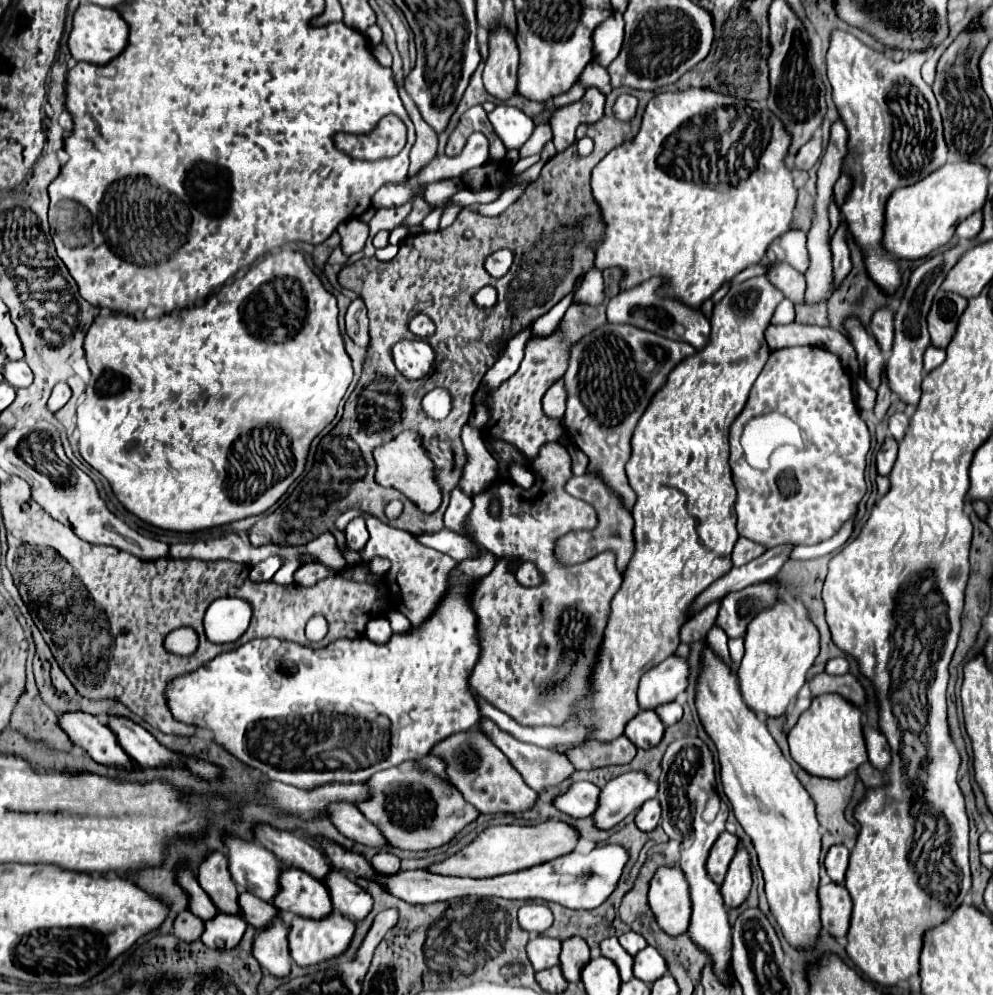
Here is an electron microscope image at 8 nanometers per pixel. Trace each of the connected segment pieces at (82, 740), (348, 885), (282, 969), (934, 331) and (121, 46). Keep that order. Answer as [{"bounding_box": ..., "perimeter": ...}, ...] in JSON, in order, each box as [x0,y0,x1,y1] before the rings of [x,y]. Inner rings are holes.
[{"bounding_box":[59,712,133,768],"perimeter":[[[63,712],[59,714],[59,726],[71,738],[75,746],[81,746],[93,760],[101,764],[117,764],[131,768],[133,760],[119,748],[113,732],[101,718],[87,712]]]},{"bounding_box":[325,872,373,922],"perimeter":[[[331,872],[331,880],[327,880],[325,884],[331,892],[331,902],[333,902],[333,908],[357,922],[357,920],[363,920],[371,910],[373,910],[373,898],[369,892],[365,892],[359,884],[347,880],[341,872]]]},{"bounding_box":[253,924,291,978],"perimeter":[[[275,924],[267,932],[259,932],[253,944],[253,956],[275,978],[285,978],[291,972],[291,954],[287,942],[287,928],[283,924]]]},{"bounding_box":[927,290,967,348],"perimeter":[[[939,290],[935,294],[931,312],[927,316],[933,346],[937,346],[937,348],[949,346],[965,308],[967,308],[967,300],[959,294],[951,294],[945,290]]]},{"bounding_box":[69,2,129,64],"perimeter":[[[81,2],[81,6],[75,12],[73,30],[69,36],[69,50],[77,62],[83,60],[91,64],[109,64],[127,48],[127,42],[129,42],[129,26],[117,10]]]}]

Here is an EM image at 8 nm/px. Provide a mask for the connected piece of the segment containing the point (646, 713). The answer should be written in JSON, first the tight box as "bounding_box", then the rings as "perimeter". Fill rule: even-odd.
{"bounding_box":[625,710,665,748],"perimeter":[[[641,710],[635,718],[631,718],[625,726],[625,736],[637,746],[637,748],[653,748],[661,742],[665,732],[663,722],[655,714],[655,710]]]}

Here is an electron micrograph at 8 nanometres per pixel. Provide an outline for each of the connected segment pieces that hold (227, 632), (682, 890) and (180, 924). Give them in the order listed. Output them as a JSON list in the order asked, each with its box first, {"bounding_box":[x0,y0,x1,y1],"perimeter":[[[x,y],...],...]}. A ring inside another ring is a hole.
[{"bounding_box":[205,597,251,644],"perimeter":[[[222,597],[213,600],[205,612],[207,638],[215,644],[237,642],[251,622],[250,603],[240,598]]]},{"bounding_box":[649,866,691,934],"perimeter":[[[659,866],[649,886],[649,906],[659,926],[671,934],[683,934],[691,918],[689,884],[679,866]]]},{"bounding_box":[173,912,205,942],"perimeter":[[[181,912],[175,920],[173,934],[183,942],[195,942],[201,938],[203,926],[205,926],[205,922],[199,920],[197,916],[193,916],[191,912]]]}]

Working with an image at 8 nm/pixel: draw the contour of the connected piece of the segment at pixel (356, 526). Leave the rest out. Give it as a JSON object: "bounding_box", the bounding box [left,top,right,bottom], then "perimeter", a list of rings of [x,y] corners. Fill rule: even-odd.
{"bounding_box":[345,518,369,552],"perimeter":[[[355,518],[345,528],[345,548],[353,552],[361,552],[369,540],[369,532],[365,528],[363,518]]]}

